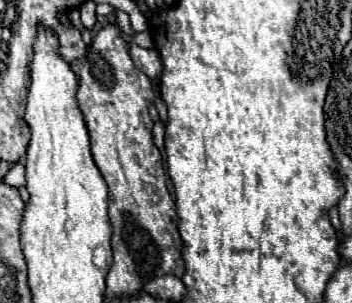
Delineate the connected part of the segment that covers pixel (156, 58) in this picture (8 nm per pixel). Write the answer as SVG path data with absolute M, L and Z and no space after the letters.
M130 44L130 56L132 56L136 68L142 70L148 78L152 78L152 80L160 78L164 66L162 66L162 60L160 60L160 54L156 48L146 50L146 48L140 48L136 44Z

